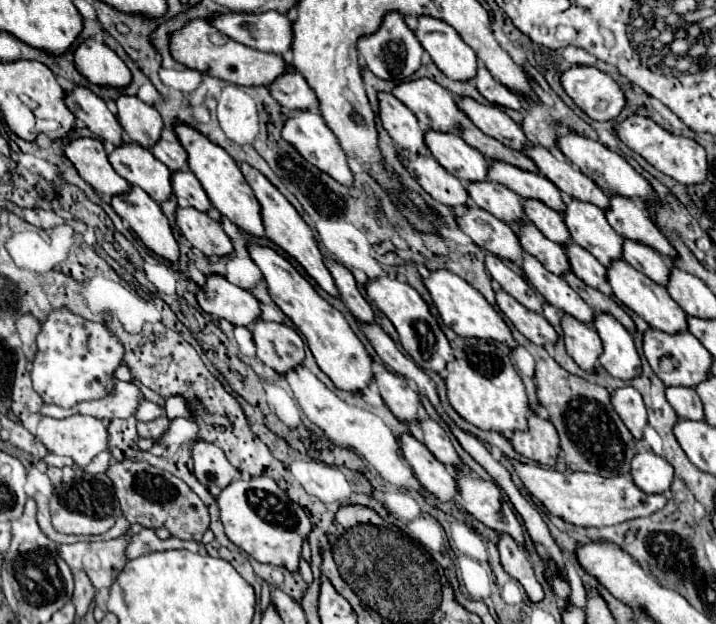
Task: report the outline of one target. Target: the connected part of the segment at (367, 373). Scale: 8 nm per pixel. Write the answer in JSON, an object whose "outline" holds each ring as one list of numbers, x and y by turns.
{"outline":[[247,244,247,252,249,252,251,260,257,264,257,268,261,270,273,302,285,312,285,316,305,336,319,368,333,380,333,384,337,388,351,390,351,392,363,390,369,384,369,380,373,378,371,356,367,354,361,340,355,336,355,332,347,324,345,316,339,310,335,310,325,298,321,298,317,294,317,290,309,284,309,280,277,250,273,250,269,246]]}

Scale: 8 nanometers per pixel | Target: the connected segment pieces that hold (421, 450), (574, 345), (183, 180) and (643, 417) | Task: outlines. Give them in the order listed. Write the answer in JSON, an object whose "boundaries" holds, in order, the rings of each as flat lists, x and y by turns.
{"boundaries":[[[407,434,399,436,399,446,405,456,405,460,411,464,415,478,439,500,453,500,457,494,457,482,453,472,441,464,423,442,419,442,415,436]],[[561,314,561,330,563,330,563,340,569,356,587,372,593,372,595,360,599,358,603,346,599,340,599,334,595,332,593,326,577,320,575,316]],[[191,170,185,172,171,172,171,186,177,198,183,198,189,206,207,212,211,202,201,186,201,182,195,178,195,174]],[[623,386,611,394,611,404,625,422,625,426,631,430,631,434,639,440,647,424,647,410,641,394,633,386]]]}

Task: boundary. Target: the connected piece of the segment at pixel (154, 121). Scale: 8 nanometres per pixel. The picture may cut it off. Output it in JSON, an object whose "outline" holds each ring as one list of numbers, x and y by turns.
{"outline":[[121,94,115,102,117,102,117,120,121,128,127,132,127,136,145,148,153,146,159,140,163,128,159,112,153,106,141,102,137,96]]}

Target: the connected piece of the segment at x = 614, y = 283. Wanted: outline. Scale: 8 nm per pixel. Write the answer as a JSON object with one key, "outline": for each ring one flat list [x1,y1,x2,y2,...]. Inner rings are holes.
{"outline":[[613,260,613,264,609,264,607,268,607,282,613,288,613,294,619,302,623,302,627,308,631,308,635,314,639,314,649,326,659,328,663,332,679,332,687,328,687,320,685,320,685,312,683,308,667,294,665,288,661,288,661,284,653,284,653,280,649,280,649,276,637,272,631,264,627,264,625,260]]}

